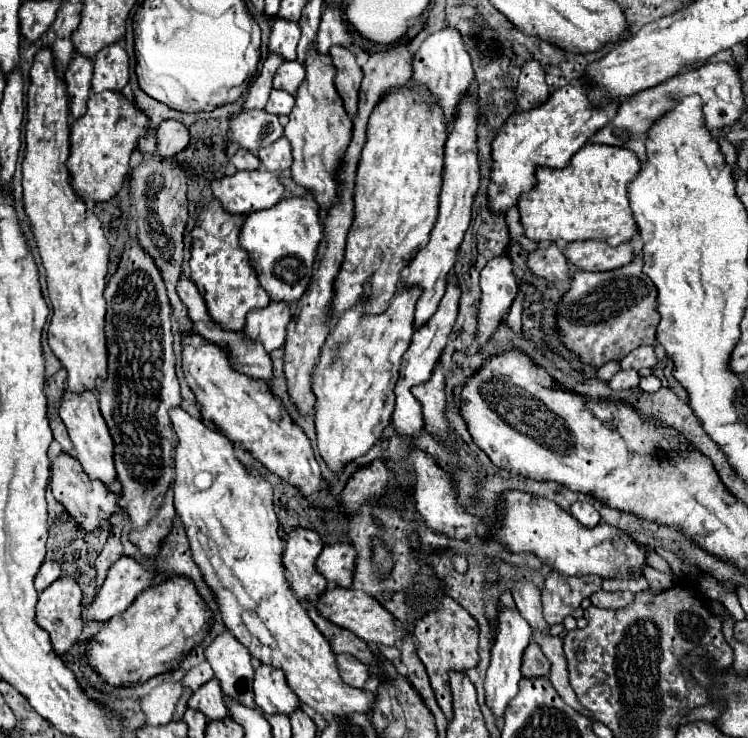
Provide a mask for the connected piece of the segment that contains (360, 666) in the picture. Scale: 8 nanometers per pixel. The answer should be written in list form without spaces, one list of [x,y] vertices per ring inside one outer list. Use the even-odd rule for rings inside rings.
[[[336,654],[336,662],[342,674],[342,680],[350,686],[356,688],[364,688],[368,678],[370,678],[370,670],[366,670],[366,664],[360,662],[358,658],[350,656],[350,654]]]

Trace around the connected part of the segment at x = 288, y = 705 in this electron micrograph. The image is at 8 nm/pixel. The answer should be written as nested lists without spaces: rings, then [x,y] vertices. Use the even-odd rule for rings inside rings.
[[[260,664],[254,674],[254,696],[256,704],[270,714],[292,714],[300,704],[298,696],[286,686],[286,678],[282,678],[282,670],[274,670],[274,666]]]

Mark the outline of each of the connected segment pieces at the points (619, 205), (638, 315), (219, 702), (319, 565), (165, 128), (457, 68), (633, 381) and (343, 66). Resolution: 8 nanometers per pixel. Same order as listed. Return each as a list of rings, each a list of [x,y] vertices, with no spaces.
[[[586,144],[566,168],[536,168],[536,186],[518,198],[520,224],[532,242],[602,240],[618,246],[638,228],[626,198],[628,184],[638,176],[640,160],[634,152],[608,144]]]
[[[636,258],[630,266],[612,272],[574,272],[570,290],[560,302],[558,328],[562,342],[584,362],[594,366],[610,360],[620,362],[628,352],[644,344],[660,350],[654,338],[660,320],[656,312],[656,286],[642,272],[642,264],[642,258]]]
[[[214,678],[206,684],[202,684],[188,700],[188,706],[194,710],[200,710],[210,720],[218,720],[228,716],[228,708],[224,706],[224,694],[220,682]]]
[[[352,544],[324,546],[316,560],[316,570],[332,584],[350,588],[356,570],[356,548]]]
[[[166,120],[156,128],[156,140],[158,140],[158,156],[172,158],[188,146],[190,134],[184,124],[176,120]]]
[[[446,26],[440,32],[430,34],[422,42],[418,52],[414,54],[414,76],[412,76],[412,80],[422,82],[430,88],[430,92],[434,94],[434,98],[438,100],[438,104],[442,106],[442,110],[446,114],[446,122],[450,122],[456,106],[462,100],[462,94],[466,94],[466,90],[470,88],[470,82],[474,82],[472,62],[470,62],[470,54],[466,50],[466,42],[464,42],[462,34],[458,34],[458,30],[454,30],[452,26]]]
[[[620,370],[608,384],[612,390],[622,390],[622,388],[634,388],[638,386],[640,376],[638,370]]]
[[[334,46],[330,48],[330,56],[332,56],[332,64],[338,70],[336,74],[338,94],[344,100],[348,116],[354,118],[354,114],[358,114],[358,90],[362,84],[362,68],[356,64],[356,58],[348,48]]]

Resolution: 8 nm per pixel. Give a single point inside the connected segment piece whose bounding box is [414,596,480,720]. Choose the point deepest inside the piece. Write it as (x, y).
(447, 639)

